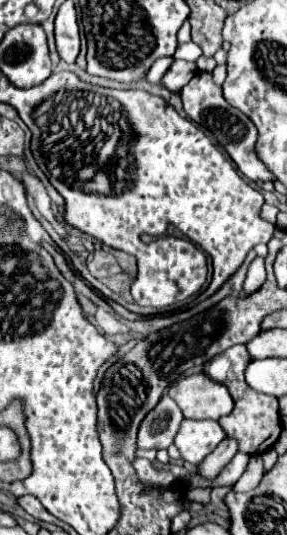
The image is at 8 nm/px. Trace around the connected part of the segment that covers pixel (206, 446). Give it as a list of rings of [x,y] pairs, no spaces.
[[[183,420],[175,436],[175,446],[185,462],[199,466],[201,460],[205,460],[205,456],[209,456],[223,438],[225,432],[215,420]]]

